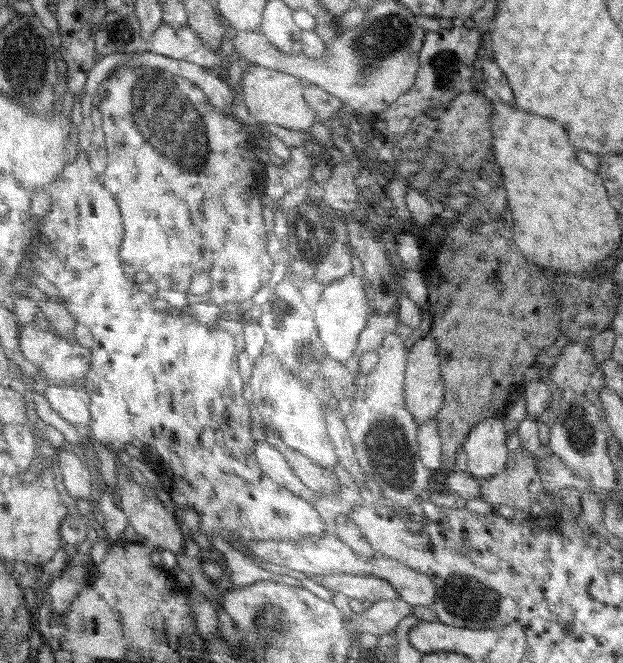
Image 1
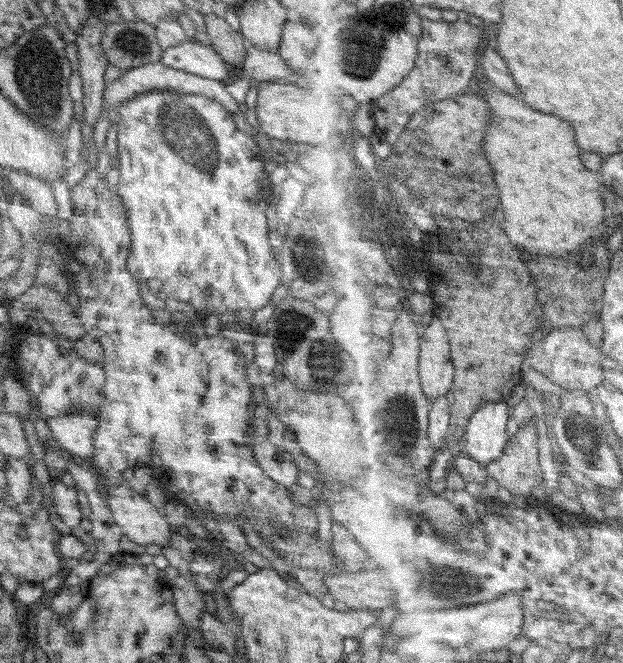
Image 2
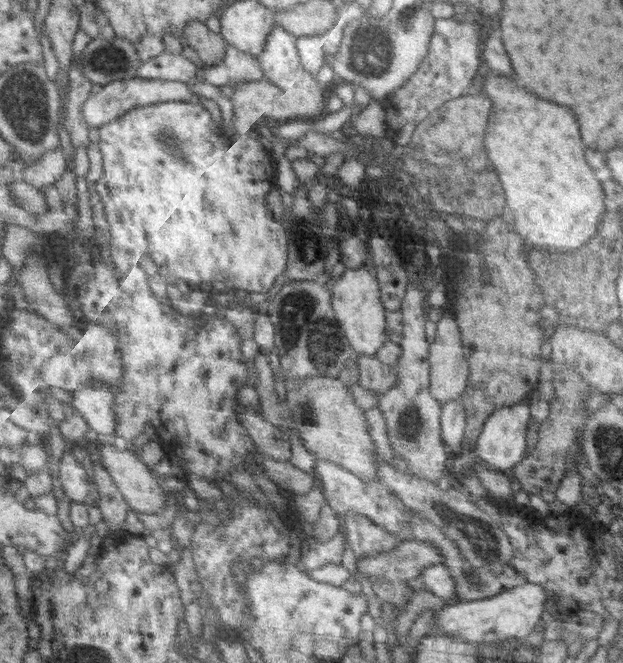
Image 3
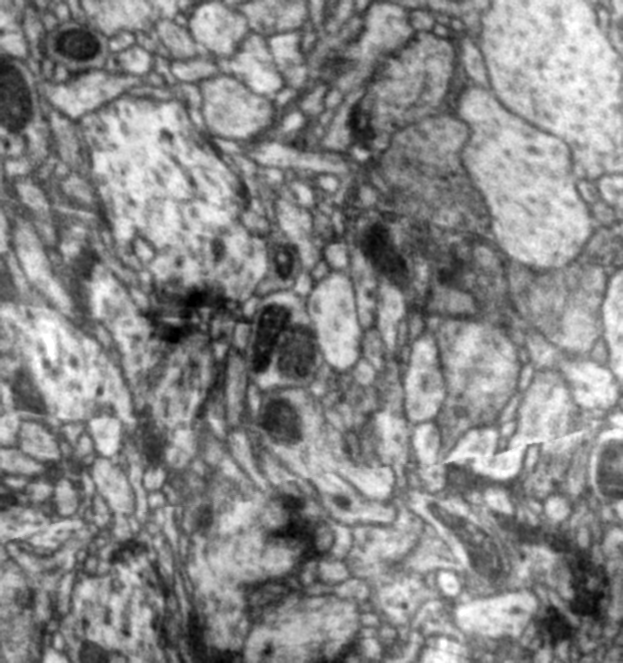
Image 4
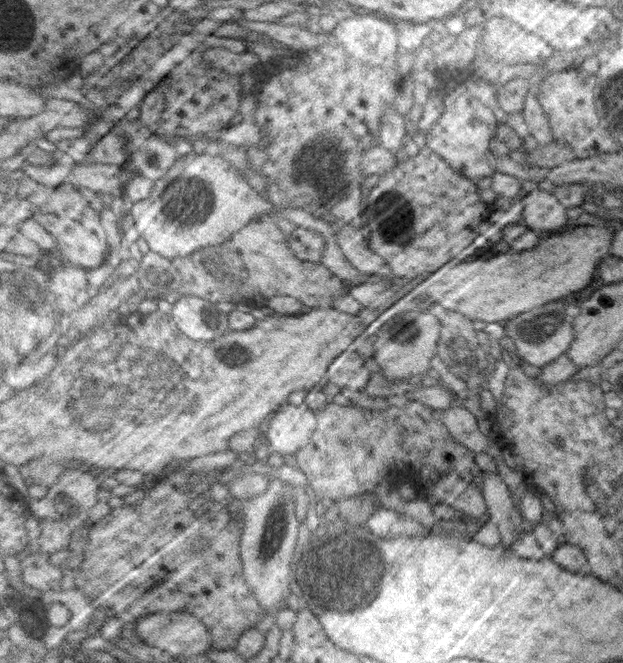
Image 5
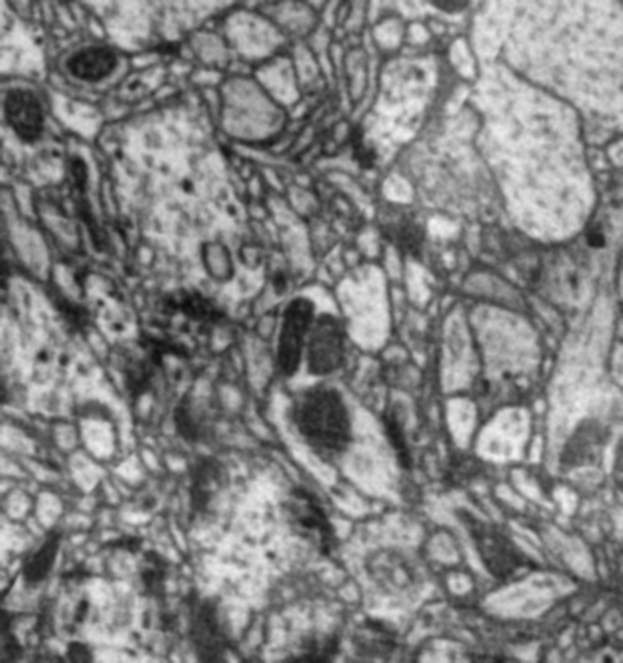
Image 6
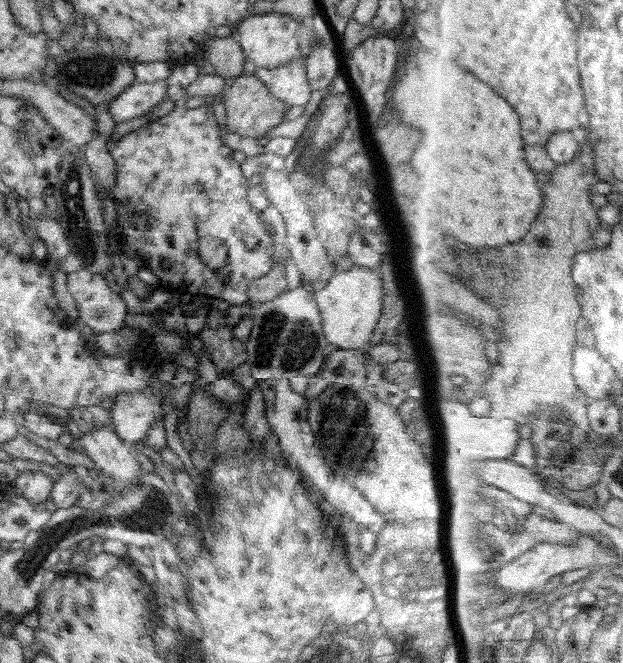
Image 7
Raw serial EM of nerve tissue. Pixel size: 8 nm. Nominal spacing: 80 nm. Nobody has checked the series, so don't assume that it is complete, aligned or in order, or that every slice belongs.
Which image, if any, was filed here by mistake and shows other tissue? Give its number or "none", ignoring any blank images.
5

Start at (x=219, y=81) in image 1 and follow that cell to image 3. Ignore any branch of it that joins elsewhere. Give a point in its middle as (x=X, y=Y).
(x=114, y=100)

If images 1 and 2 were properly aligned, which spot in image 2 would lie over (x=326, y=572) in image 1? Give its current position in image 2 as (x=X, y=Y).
(x=312, y=571)

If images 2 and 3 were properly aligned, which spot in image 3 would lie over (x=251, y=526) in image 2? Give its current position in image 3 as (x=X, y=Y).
(x=257, y=509)

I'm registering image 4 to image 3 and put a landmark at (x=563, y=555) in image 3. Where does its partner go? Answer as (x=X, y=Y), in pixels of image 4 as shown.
(x=549, y=568)

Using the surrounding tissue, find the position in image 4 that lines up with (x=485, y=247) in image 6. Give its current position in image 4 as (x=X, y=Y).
(x=463, y=262)

